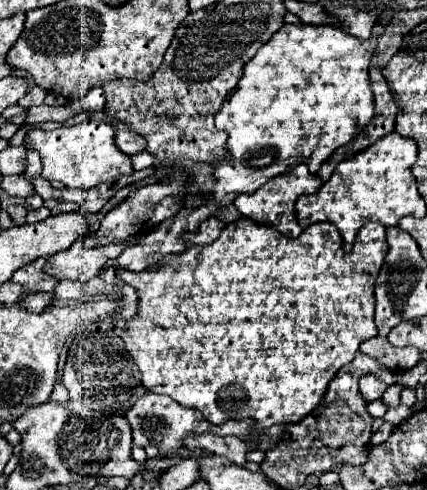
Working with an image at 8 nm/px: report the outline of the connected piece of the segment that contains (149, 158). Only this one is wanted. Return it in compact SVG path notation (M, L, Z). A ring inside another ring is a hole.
M142 150L142 152L138 152L138 154L132 156L132 168L134 170L142 170L142 168L148 168L152 164L154 164L154 156L148 154L146 150Z

